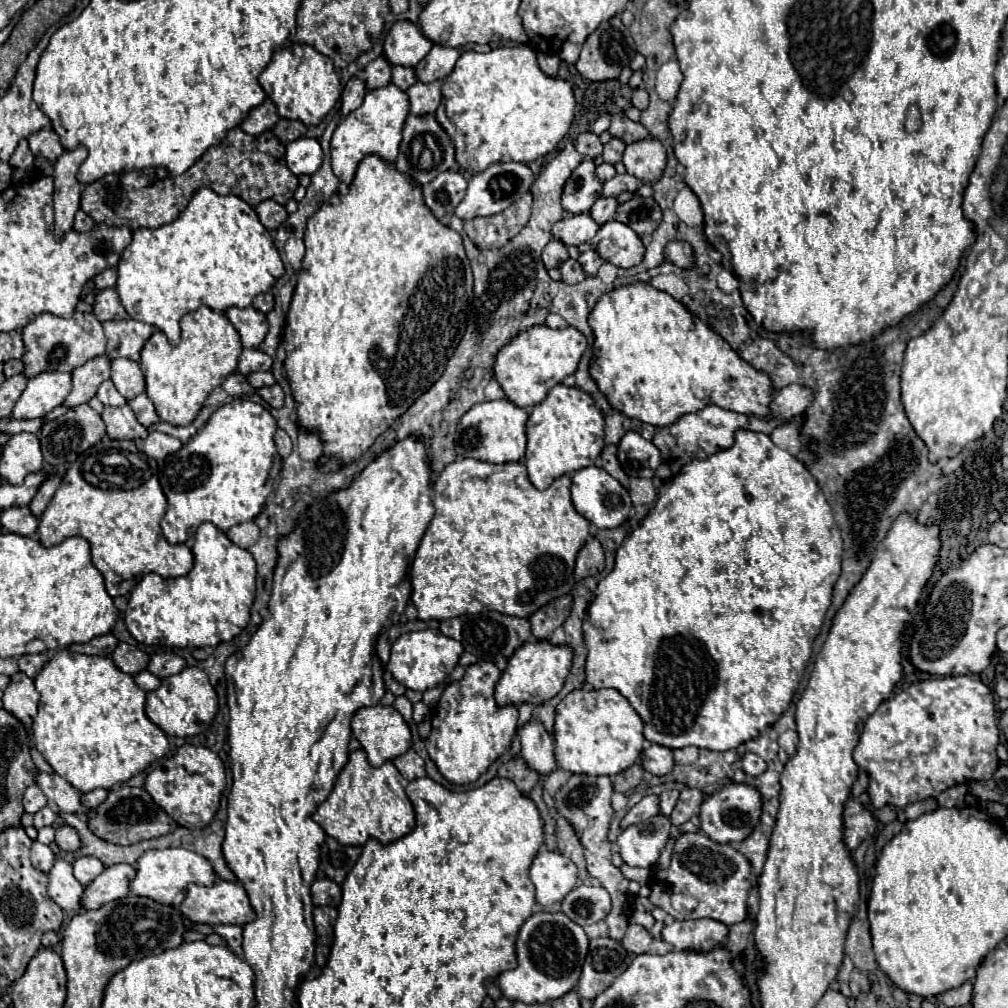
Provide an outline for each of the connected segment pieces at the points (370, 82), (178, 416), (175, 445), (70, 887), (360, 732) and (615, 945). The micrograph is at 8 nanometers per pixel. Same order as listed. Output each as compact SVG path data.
M378 56L376 60L372 60L366 68L364 68L364 80L366 80L366 88L374 90L378 86L386 86L390 84L390 72L392 66L384 56Z
M200 306L196 312L190 312L182 318L182 340L178 346L172 346L164 332L156 330L142 348L142 372L146 376L146 394L156 406L158 416L174 426L188 426L204 406L208 394L218 388L236 368L238 368L238 356L242 354L242 342L238 330L232 326L232 322L226 318L224 312L216 312L208 306Z
M152 430L142 444L142 452L154 460L164 460L168 454L178 452L180 446L182 446L182 442L178 438L158 432L158 430Z
M58 858L54 868L48 872L48 894L66 912L82 908L82 884L72 874L72 864Z
M376 704L376 706L370 706L370 708L360 708L352 718L352 732L354 732L354 738L366 750L368 762L372 766L382 766L386 760L394 760L396 756L404 754L412 746L410 728L394 706Z
M612 938L590 940L590 952L586 956L582 976L578 982L578 994L582 998L594 1000L626 968L628 968L628 952L622 948L618 940Z

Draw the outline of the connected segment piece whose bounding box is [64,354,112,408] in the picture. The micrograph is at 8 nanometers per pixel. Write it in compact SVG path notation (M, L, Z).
M106 354L88 360L84 366L72 372L72 392L64 400L68 408L80 406L96 396L98 386L110 378L110 358Z

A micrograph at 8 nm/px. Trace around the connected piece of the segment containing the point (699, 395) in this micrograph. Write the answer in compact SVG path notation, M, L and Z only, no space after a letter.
M634 282L614 288L598 300L590 312L588 324L596 336L590 376L606 394L612 408L624 412L626 416L652 426L668 426L682 414L700 412L704 406L714 404L724 410L750 414L764 420L772 418L770 402L774 390L770 376L740 358L722 336L718 336L708 324L704 324L668 292L662 292L648 282Z

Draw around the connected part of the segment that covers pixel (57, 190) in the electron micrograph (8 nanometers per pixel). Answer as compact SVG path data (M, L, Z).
M76 146L74 150L64 150L64 154L54 162L54 236L62 236L72 228L74 214L80 208L82 184L76 180L80 164L86 160L86 146Z

